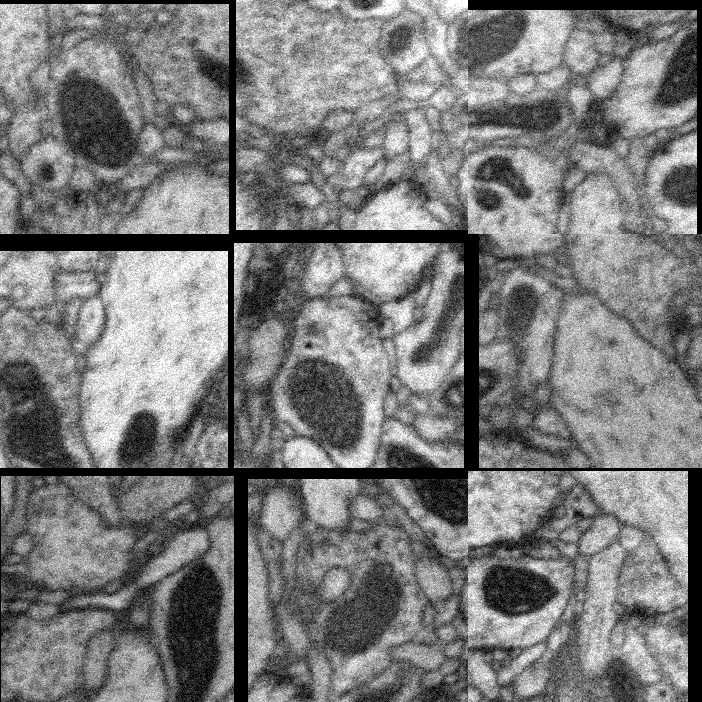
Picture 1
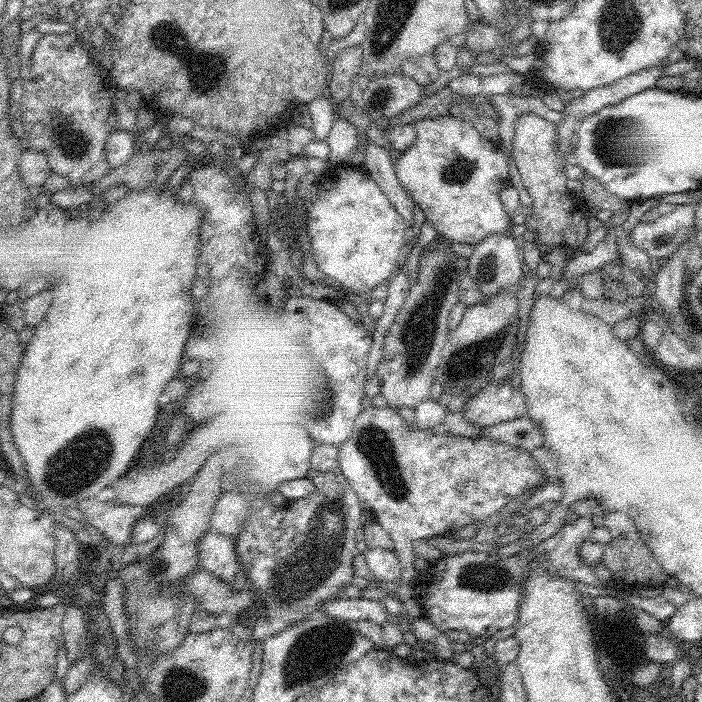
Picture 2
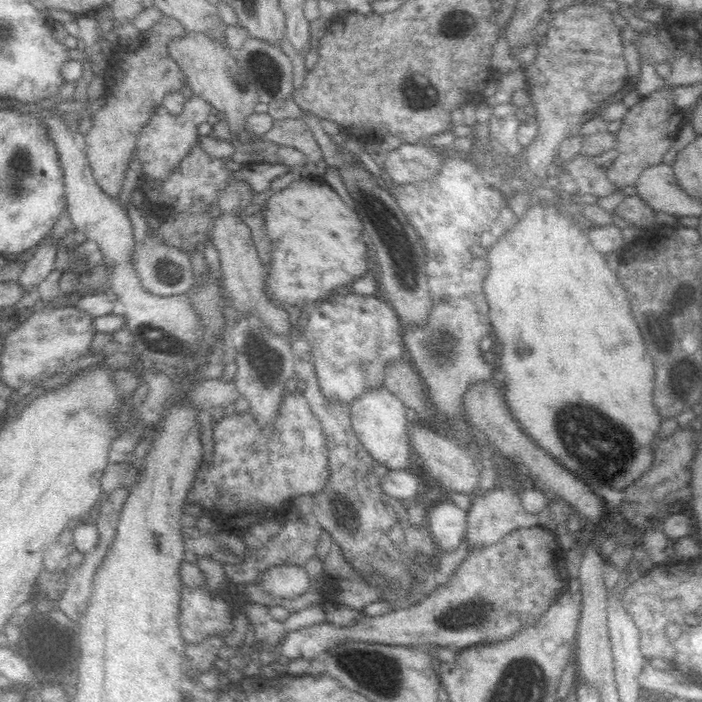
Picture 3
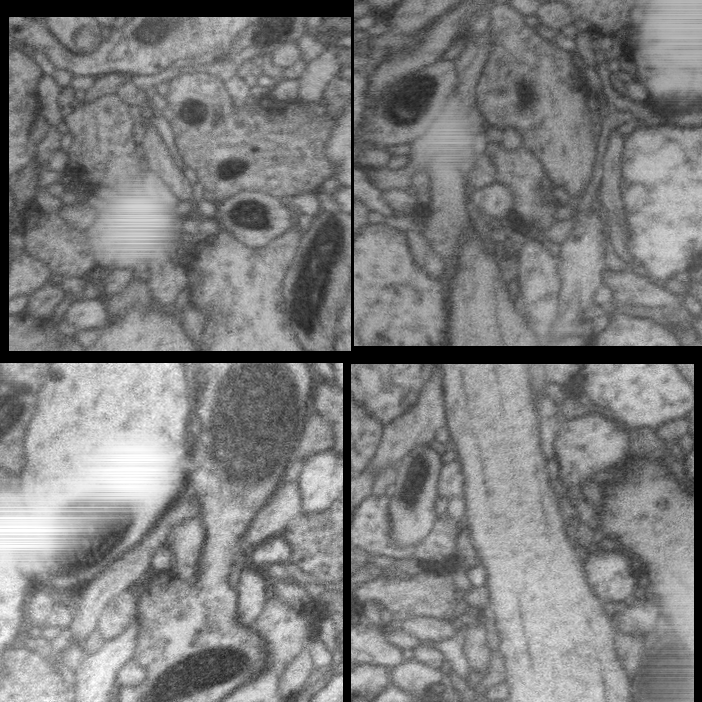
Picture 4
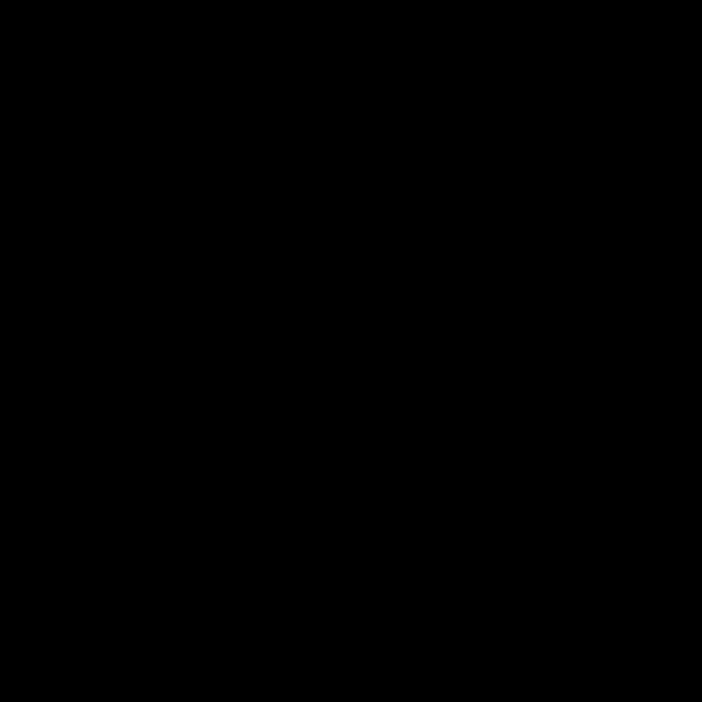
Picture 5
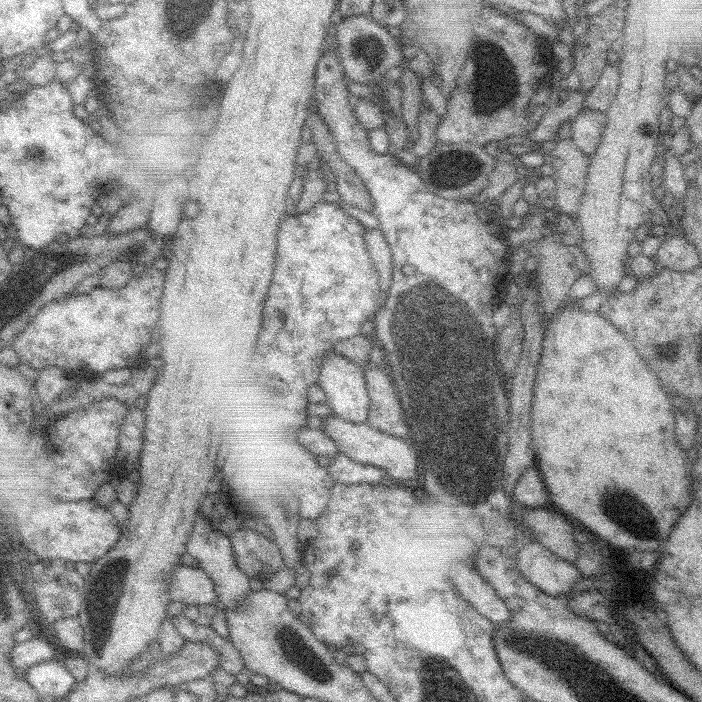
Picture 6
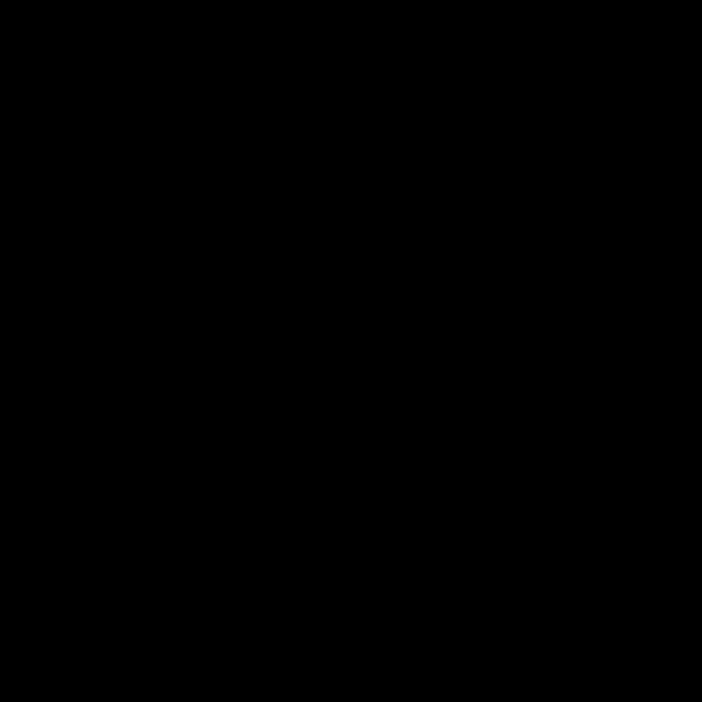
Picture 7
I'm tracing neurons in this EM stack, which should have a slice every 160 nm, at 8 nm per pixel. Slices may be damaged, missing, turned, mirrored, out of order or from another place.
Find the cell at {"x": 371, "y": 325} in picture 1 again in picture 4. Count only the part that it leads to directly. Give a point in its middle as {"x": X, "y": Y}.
{"x": 358, "y": 437}

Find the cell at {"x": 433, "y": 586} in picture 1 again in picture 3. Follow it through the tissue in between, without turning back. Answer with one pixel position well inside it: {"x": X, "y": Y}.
{"x": 287, "y": 581}

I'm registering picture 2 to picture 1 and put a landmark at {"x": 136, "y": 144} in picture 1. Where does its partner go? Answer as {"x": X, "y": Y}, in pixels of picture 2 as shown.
{"x": 104, "y": 138}

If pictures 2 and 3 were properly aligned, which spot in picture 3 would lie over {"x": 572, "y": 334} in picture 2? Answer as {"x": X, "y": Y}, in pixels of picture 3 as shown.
{"x": 84, "y": 369}

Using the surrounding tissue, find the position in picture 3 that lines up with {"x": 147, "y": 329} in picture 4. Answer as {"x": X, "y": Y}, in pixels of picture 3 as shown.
{"x": 556, "y": 259}

